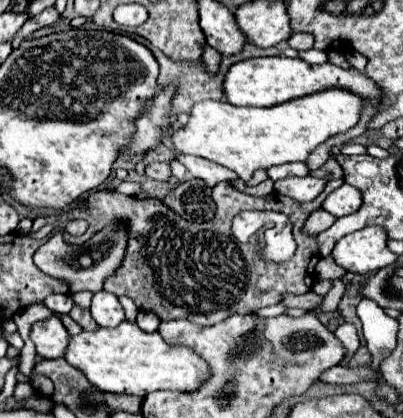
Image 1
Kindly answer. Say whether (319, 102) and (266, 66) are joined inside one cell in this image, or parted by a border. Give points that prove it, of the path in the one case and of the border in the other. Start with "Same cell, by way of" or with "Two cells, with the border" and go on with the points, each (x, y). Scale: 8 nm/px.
Two cells, with the border (225, 99), (235, 106), (266, 108), (287, 103), (292, 99), (324, 92), (326, 89), (345, 89), (347, 92), (355, 93), (365, 105)

